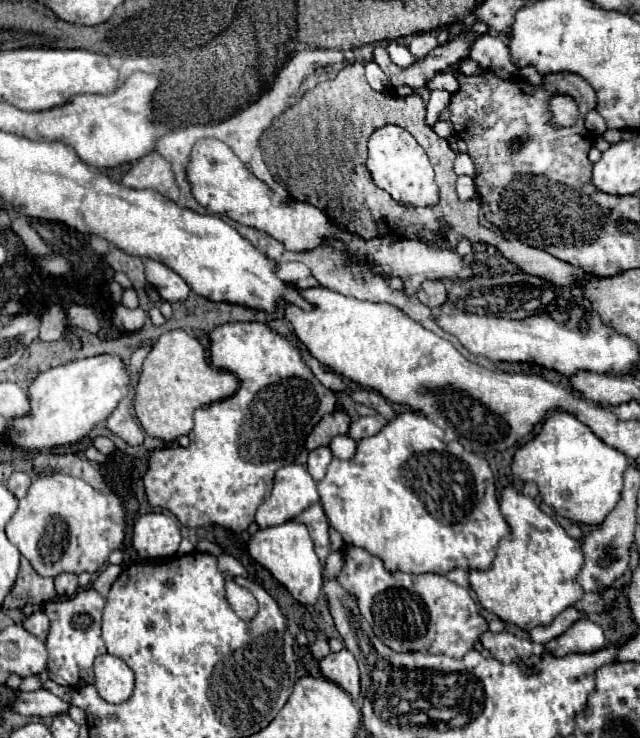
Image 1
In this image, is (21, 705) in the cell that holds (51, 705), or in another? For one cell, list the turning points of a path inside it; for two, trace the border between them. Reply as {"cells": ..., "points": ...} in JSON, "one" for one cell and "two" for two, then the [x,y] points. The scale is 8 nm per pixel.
{"cells":"one","points":[[29,710]]}

